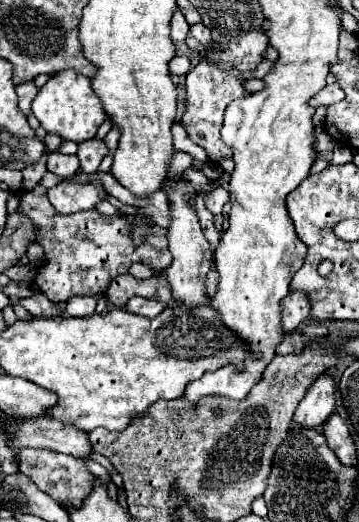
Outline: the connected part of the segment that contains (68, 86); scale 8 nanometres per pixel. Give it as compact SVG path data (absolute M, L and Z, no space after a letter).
M61 70L57 72L35 96L33 100L33 114L37 116L39 124L47 132L59 134L63 140L73 140L73 142L83 142L89 138L95 138L99 126L105 120L105 112L101 106L101 100L91 88L91 78L73 72L73 70Z

